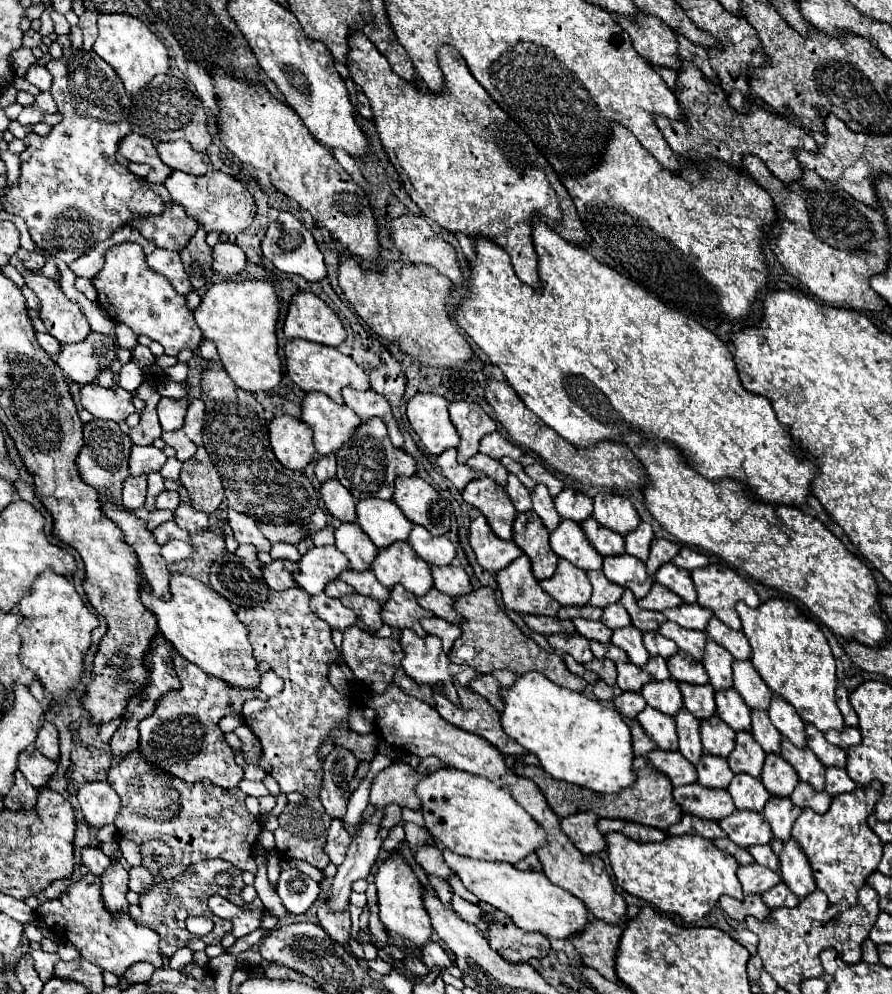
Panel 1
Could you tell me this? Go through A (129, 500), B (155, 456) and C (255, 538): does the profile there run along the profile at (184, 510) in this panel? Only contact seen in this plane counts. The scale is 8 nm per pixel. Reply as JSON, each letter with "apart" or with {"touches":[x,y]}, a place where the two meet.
{"A":"apart","B":"apart","C":"apart"}

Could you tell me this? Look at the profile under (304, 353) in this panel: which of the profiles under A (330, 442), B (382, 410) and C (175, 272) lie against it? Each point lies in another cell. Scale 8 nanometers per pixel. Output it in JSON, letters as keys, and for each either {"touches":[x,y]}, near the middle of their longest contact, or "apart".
{"A":{"touches":[325,394]},"B":{"touches":[353,388]},"C":"apart"}

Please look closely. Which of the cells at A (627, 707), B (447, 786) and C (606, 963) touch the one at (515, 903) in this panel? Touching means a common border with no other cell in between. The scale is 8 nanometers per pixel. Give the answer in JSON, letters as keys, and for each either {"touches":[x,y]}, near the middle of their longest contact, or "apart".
{"A":"apart","B":{"touches":[473,857]},"C":{"touches":[581,929]}}

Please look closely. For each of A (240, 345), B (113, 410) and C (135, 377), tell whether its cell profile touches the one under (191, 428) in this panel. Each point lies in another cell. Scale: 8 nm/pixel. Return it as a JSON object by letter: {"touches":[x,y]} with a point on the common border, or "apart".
{"A":"apart","B":"apart","C":"apart"}

